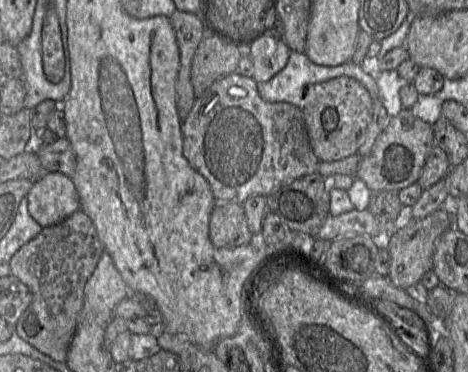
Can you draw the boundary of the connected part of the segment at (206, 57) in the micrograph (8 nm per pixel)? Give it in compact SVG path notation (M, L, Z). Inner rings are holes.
M206 34L192 59L190 78L196 98L220 78L236 72L244 49Z

